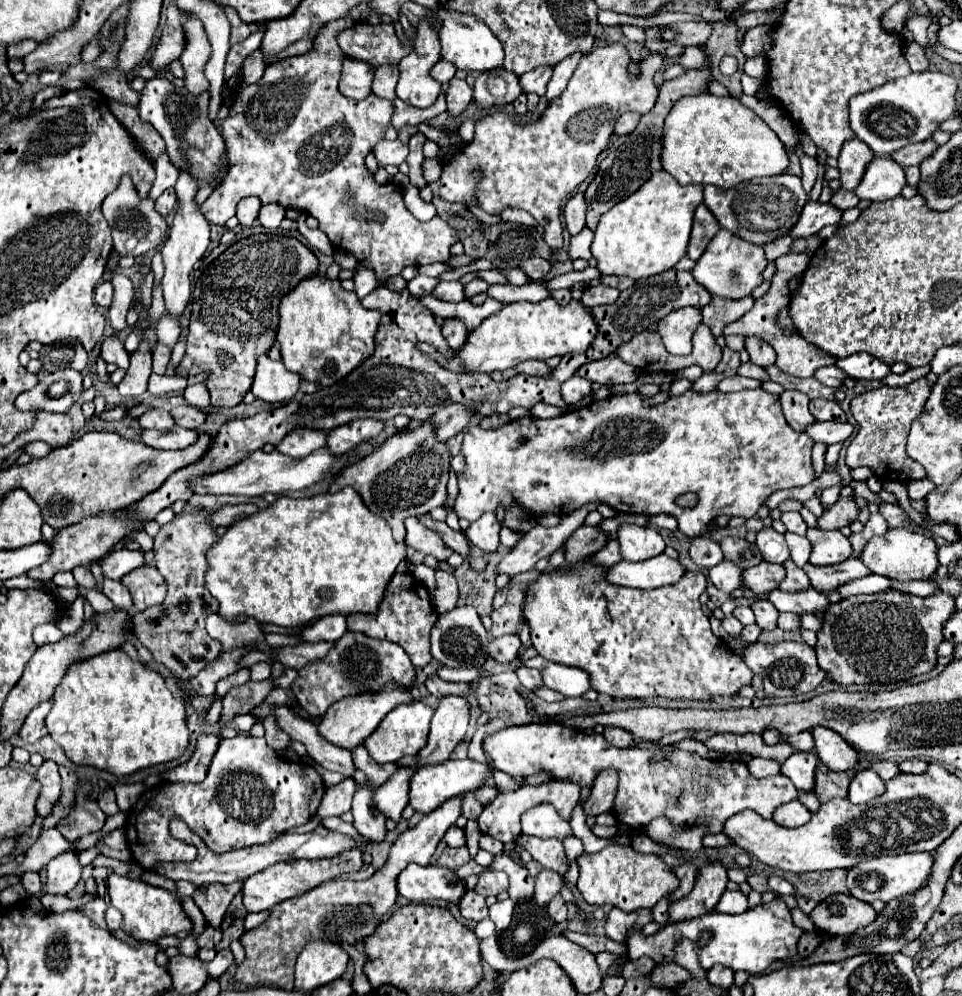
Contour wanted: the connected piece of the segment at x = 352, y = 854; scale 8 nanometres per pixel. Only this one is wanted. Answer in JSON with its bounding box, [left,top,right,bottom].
[244,849,362,911]

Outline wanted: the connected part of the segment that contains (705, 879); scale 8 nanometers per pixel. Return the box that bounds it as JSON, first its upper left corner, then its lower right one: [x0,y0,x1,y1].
[668,863,728,921]

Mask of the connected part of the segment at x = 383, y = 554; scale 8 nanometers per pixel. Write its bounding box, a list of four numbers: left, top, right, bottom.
[206,487,406,627]

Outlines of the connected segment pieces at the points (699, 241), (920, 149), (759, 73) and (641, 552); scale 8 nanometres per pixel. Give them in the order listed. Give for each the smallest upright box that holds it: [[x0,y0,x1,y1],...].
[[688,205,720,261],[890,139,936,167],[744,55,768,79],[618,523,664,561]]

